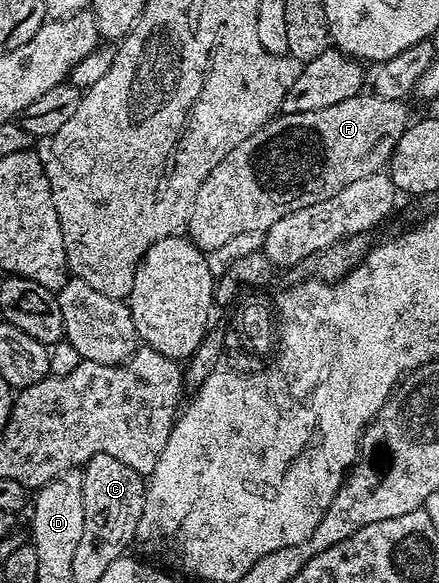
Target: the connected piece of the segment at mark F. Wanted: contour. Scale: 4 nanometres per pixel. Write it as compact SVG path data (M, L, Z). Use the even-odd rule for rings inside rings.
M361 93L326 108L277 114L238 149L230 149L202 181L188 219L187 238L210 253L238 233L265 233L282 217L334 197L362 177L383 172L409 125L408 105L402 99Z

